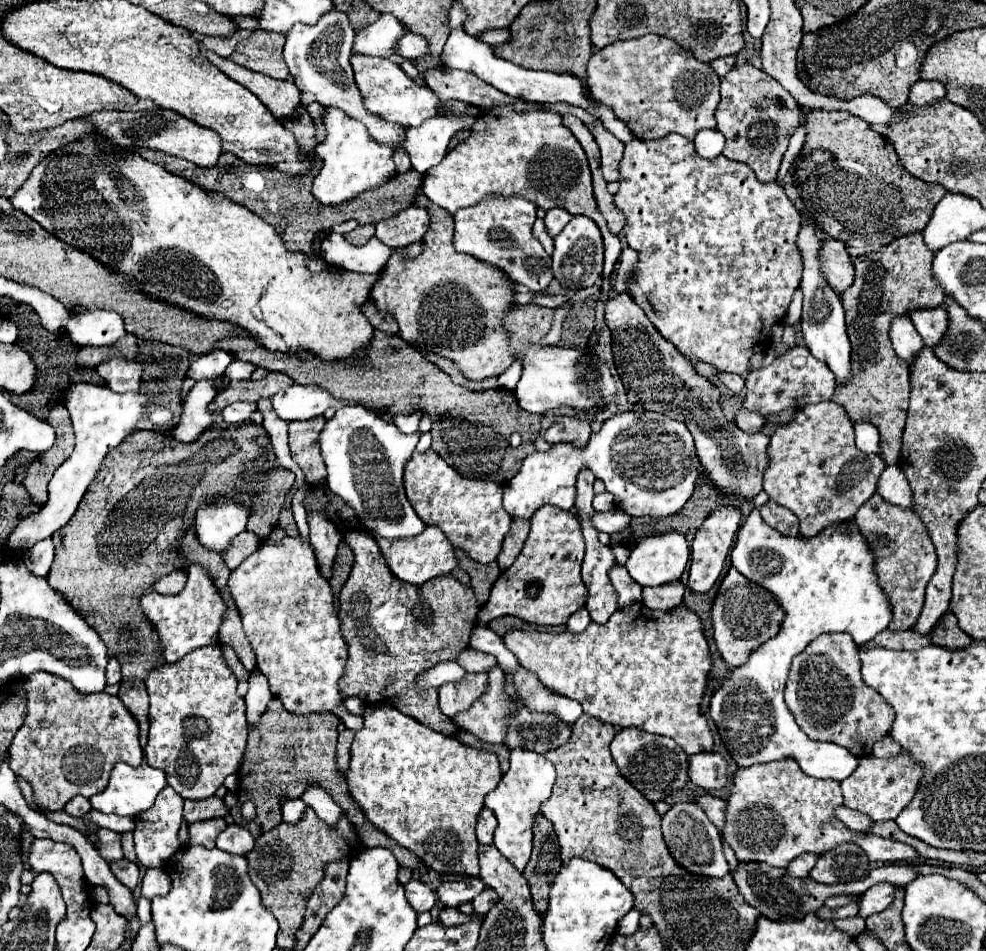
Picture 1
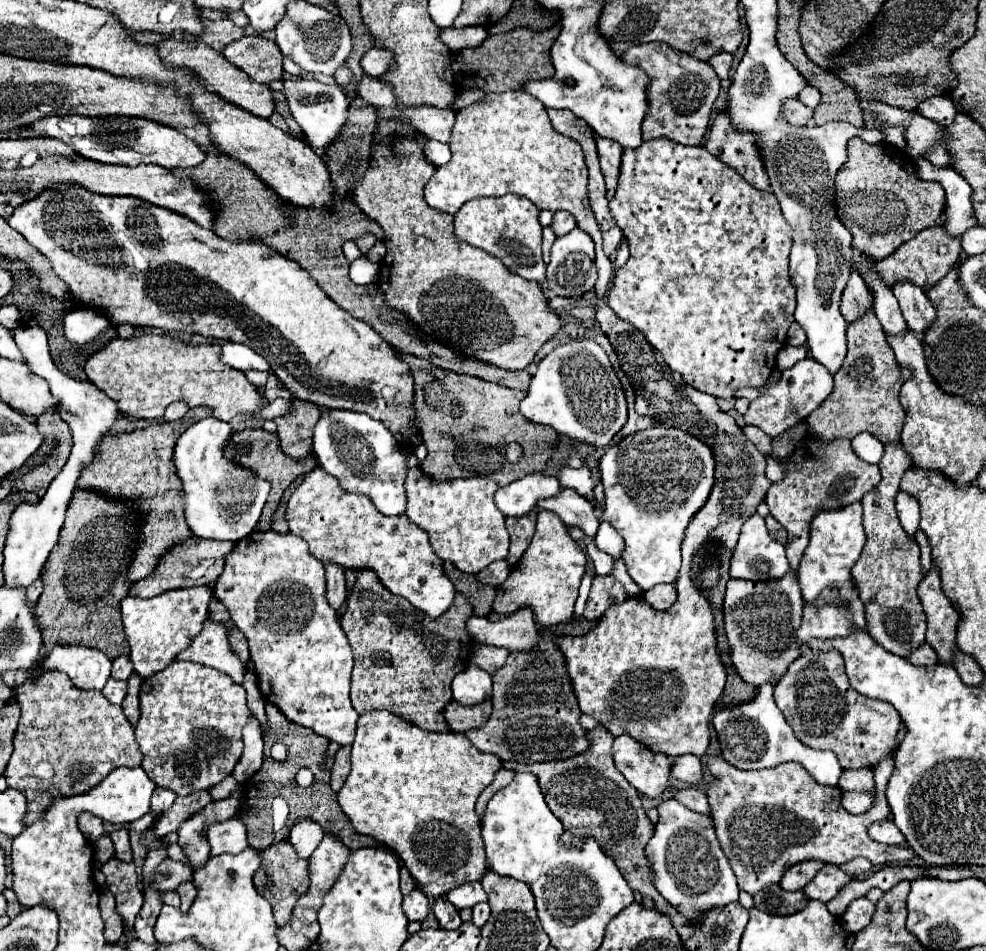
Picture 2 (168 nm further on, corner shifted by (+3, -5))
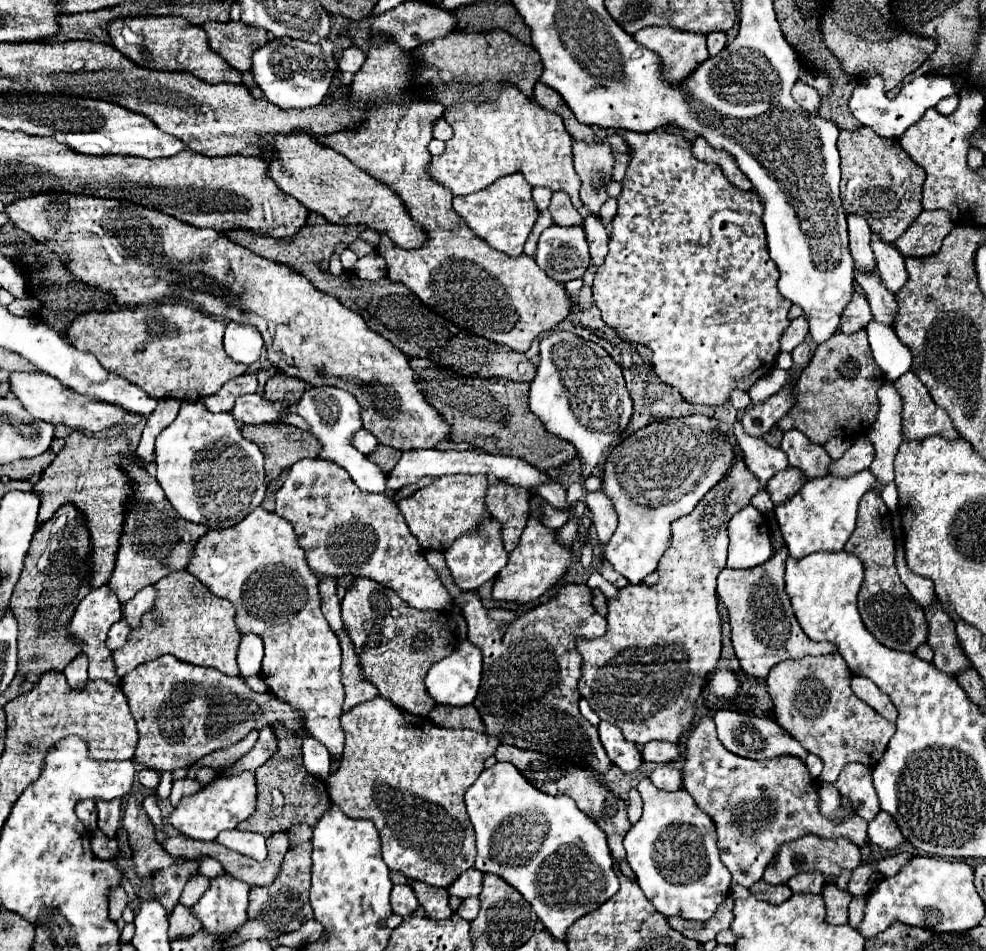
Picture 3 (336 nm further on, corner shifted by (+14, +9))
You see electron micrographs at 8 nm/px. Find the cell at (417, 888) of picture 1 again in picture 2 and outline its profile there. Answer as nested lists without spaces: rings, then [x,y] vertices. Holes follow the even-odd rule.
[[[414,890],[408,896],[404,896],[402,908],[410,922],[422,922],[430,910],[430,902],[428,902],[426,894],[422,894],[420,890]]]

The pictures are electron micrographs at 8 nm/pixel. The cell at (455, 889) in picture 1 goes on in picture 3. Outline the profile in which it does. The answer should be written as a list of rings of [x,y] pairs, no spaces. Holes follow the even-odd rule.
[[[469,868],[447,890],[449,890],[451,896],[457,896],[457,898],[479,896],[479,892],[481,892],[481,880],[483,880],[483,872],[479,872],[475,868]]]

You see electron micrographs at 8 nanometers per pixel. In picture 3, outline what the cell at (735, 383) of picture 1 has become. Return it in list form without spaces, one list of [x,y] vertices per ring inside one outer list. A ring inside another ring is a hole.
[[[733,390],[731,396],[729,396],[729,402],[731,402],[731,404],[735,406],[735,410],[739,410],[739,412],[743,412],[745,408],[751,406],[751,398],[749,398],[749,394],[743,392],[743,390]]]

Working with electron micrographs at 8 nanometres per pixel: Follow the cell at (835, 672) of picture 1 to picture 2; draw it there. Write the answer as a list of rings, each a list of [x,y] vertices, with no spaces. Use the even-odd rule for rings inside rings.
[[[804,652],[776,684],[774,700],[798,740],[810,748],[832,750],[842,770],[874,768],[896,748],[900,728],[896,708],[888,702],[858,694],[848,682],[840,652]]]

